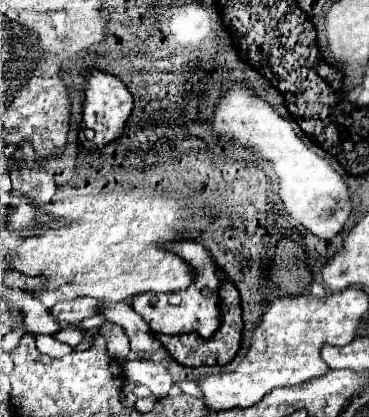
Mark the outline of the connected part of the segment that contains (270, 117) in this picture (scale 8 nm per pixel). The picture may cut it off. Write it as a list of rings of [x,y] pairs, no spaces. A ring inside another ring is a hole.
[[[238,84],[226,88],[226,94],[218,102],[212,116],[212,124],[218,134],[232,138],[238,144],[252,146],[266,160],[272,162],[280,178],[280,198],[286,210],[300,224],[304,224],[312,234],[322,240],[332,240],[340,234],[352,210],[348,184],[324,158],[308,150],[308,146],[294,134],[292,122],[280,118],[272,106],[268,106],[252,90]]]

